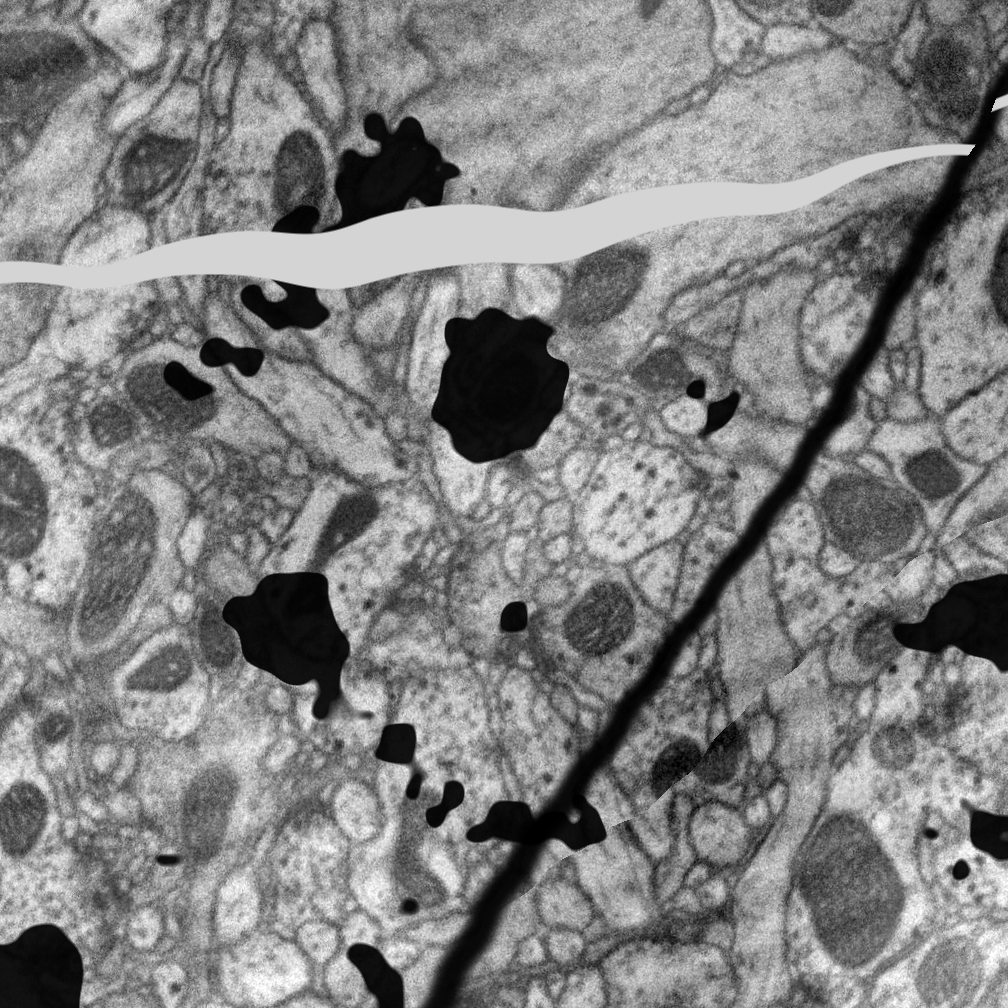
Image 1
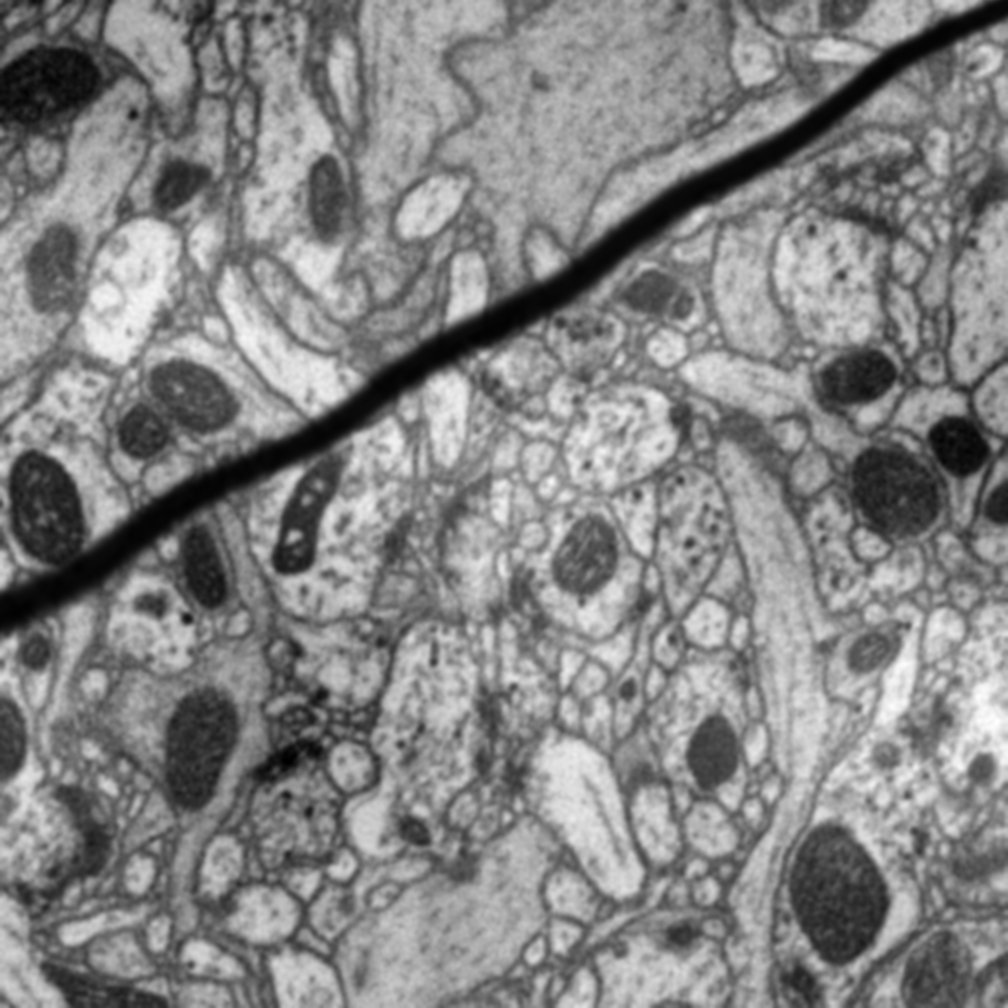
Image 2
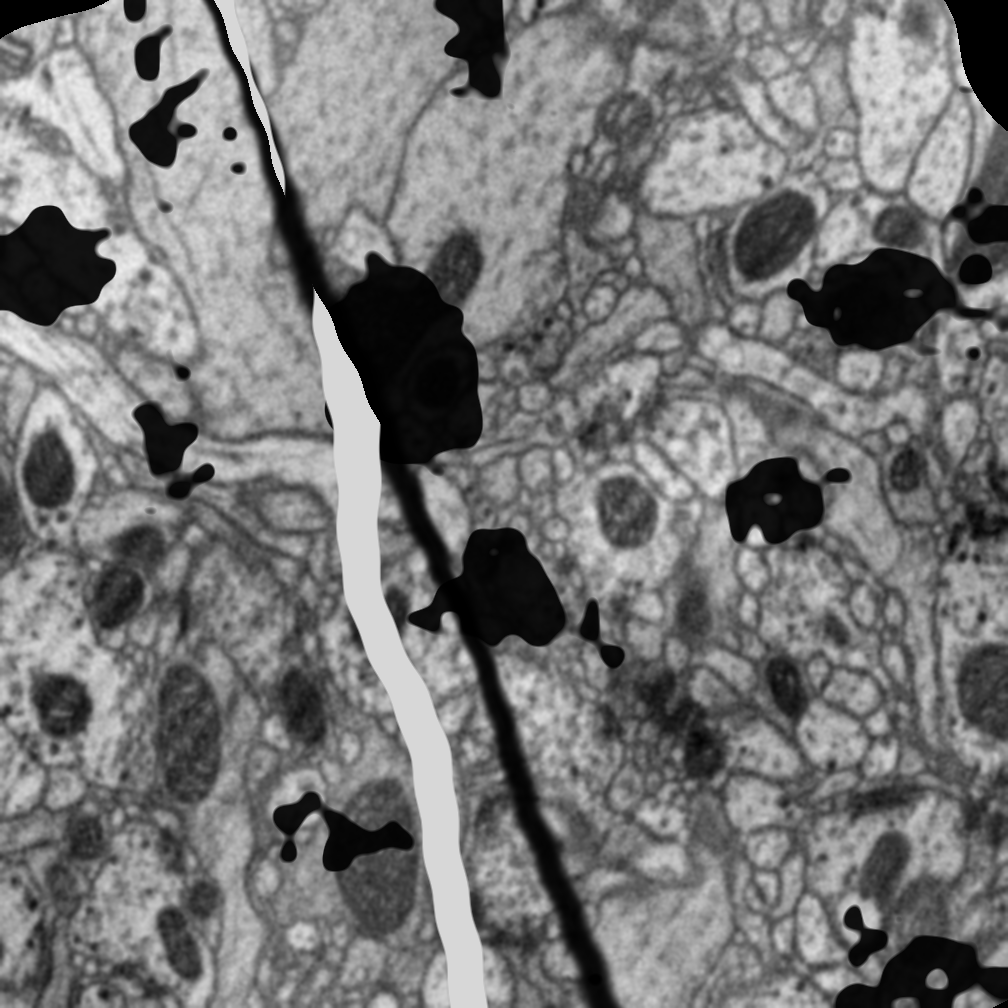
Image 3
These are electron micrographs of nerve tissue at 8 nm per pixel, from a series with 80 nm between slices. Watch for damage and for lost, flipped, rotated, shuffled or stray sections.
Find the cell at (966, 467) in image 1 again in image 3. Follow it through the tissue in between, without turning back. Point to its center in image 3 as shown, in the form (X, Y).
(860, 221)

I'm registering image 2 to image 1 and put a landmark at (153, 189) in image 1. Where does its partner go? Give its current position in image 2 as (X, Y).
(178, 205)

